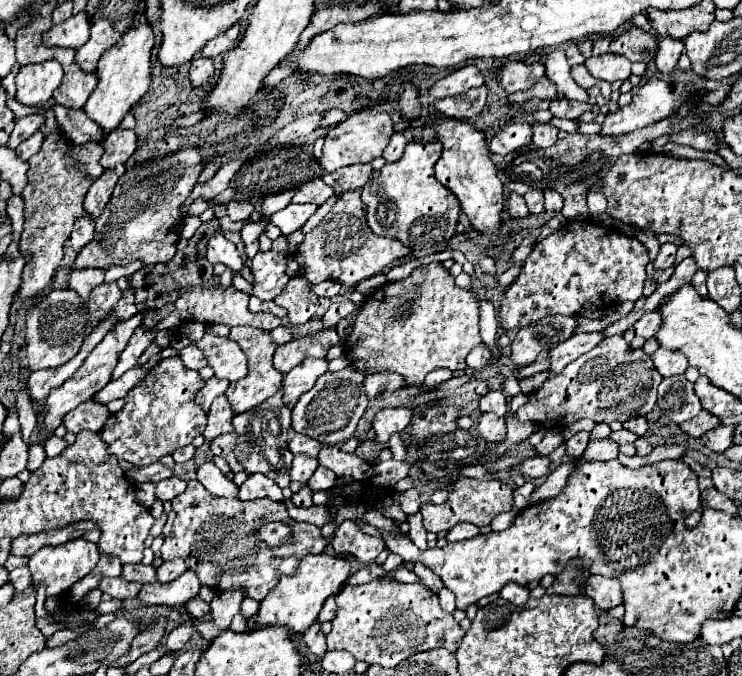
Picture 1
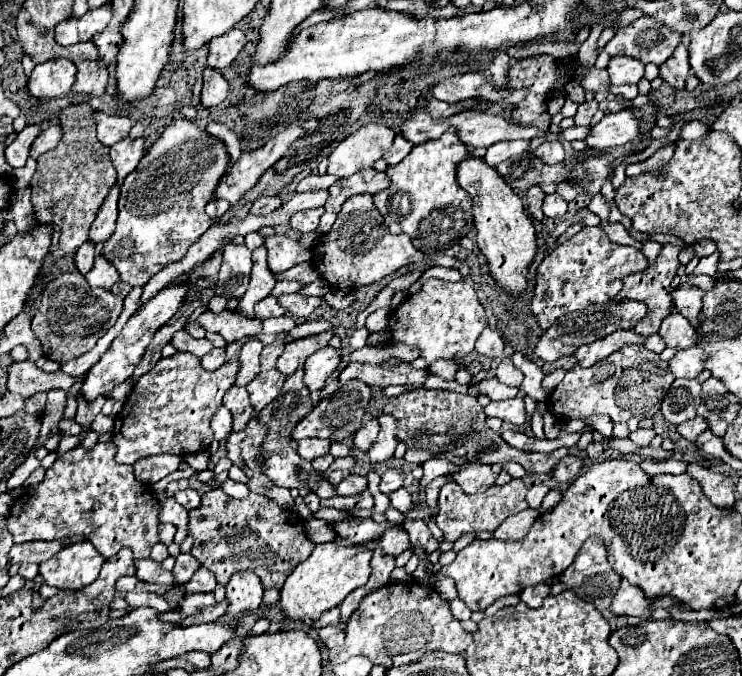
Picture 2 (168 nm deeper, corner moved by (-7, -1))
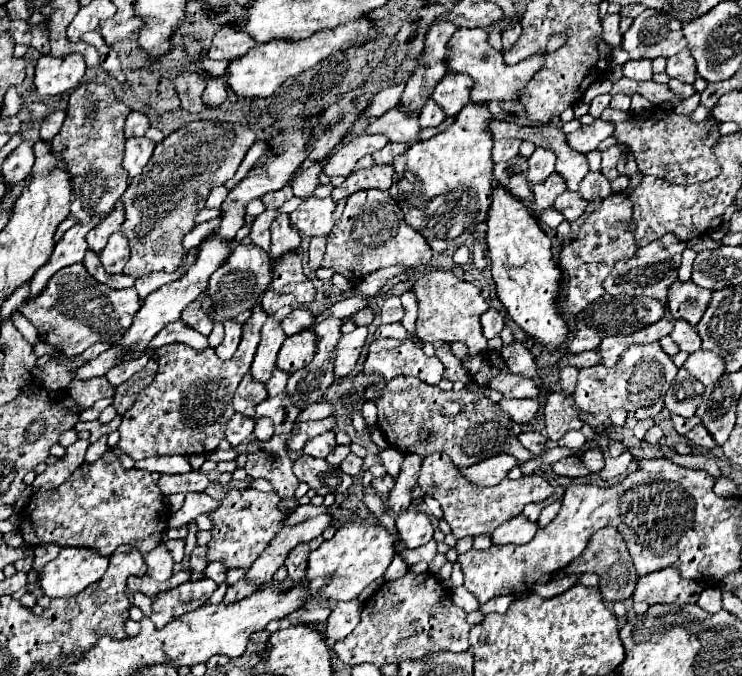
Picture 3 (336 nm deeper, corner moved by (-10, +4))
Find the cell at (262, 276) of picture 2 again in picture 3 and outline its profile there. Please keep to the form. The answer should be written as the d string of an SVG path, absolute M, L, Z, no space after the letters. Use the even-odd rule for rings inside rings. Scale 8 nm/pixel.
M257 305L251 319L243 325L243 341L235 355L227 361L211 359L209 347L203 351L191 349L183 343L173 343L153 351L159 371L149 387L145 387L135 405L123 415L119 427L119 447L131 459L139 461L151 455L197 455L211 453L225 437L229 419L235 415L233 395L243 375L249 371L261 341L261 327L267 321L267 313Z

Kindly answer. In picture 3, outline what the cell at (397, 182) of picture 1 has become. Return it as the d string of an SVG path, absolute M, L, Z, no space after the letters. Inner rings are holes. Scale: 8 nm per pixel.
M469 103L445 131L437 133L429 141L413 143L403 155L399 155L393 161L395 179L389 193L405 213L405 223L417 229L427 239L433 251L461 247L475 233L475 225L487 219L493 195L493 159L491 159L493 137L489 131L489 123L493 119L495 117L487 105Z

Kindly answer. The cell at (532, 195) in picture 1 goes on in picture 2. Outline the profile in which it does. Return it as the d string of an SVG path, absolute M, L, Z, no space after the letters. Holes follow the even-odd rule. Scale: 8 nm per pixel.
M548 194L548 196L544 198L542 210L544 210L544 214L546 214L548 218L560 218L560 216L564 216L566 208L568 208L568 202L562 200L558 194Z

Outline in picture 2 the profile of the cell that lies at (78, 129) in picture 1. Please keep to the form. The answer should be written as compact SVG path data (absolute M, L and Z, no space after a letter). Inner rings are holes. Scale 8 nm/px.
M96 112L96 134L98 140L104 142L104 146L112 146L118 140L126 138L134 120L126 118L126 116L118 116L118 114L104 114L104 112Z

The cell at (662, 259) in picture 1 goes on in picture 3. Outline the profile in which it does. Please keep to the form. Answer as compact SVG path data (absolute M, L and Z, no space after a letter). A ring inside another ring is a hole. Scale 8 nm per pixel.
M665 235L659 243L651 243L645 249L637 249L631 259L621 259L613 265L611 273L605 277L603 287L611 295L647 295L655 299L663 299L667 303L667 289L677 279L677 269L681 265L681 253L685 251L685 243L679 243L673 235Z

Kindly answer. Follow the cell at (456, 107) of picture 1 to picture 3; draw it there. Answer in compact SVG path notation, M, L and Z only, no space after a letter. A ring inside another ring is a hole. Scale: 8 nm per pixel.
M429 99L427 101L427 107L423 107L423 111L419 115L419 125L421 127L437 127L443 119L445 119L443 111L439 111L437 103L433 99Z

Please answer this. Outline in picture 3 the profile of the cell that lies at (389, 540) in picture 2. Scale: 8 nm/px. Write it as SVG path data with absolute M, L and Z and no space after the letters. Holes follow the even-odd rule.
M407 509L397 515L397 531L399 531L401 541L409 549L415 549L415 547L421 547L427 541L431 541L435 529L431 525L431 519L425 513Z

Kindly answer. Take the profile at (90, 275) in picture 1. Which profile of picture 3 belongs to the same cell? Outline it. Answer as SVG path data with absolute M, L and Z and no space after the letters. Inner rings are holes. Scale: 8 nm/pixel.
M119 229L109 237L107 247L101 253L101 263L109 275L123 273L123 267L130 257L129 241Z

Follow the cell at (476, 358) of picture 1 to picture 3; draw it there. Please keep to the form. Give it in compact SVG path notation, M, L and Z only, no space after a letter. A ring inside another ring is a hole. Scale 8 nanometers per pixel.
M487 309L483 315L481 315L481 331L487 339L493 339L495 335L501 333L501 329L505 327L503 323L503 315L495 309Z

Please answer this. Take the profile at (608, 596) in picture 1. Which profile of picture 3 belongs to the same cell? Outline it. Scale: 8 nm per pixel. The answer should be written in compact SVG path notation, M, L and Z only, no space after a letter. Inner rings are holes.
M667 567L665 571L655 571L651 575L639 577L633 601L645 601L647 605L697 603L705 587L707 587L705 583L683 579L679 569Z

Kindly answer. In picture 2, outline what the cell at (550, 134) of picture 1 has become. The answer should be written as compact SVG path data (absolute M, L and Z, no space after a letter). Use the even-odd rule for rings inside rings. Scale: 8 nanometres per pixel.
M560 140L540 144L540 146L534 150L534 154L536 154L538 158L542 158L546 164L556 164L556 162L560 162L560 160L566 158L566 154L564 154L564 144L562 144Z

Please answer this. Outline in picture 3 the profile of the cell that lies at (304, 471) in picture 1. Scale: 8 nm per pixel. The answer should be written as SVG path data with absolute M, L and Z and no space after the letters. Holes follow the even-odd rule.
M345 445L345 447L335 447L335 451L331 451L331 455L327 455L327 461L329 461L331 465L339 467L339 465L341 465L341 461L343 461L349 453L351 453L349 445Z

